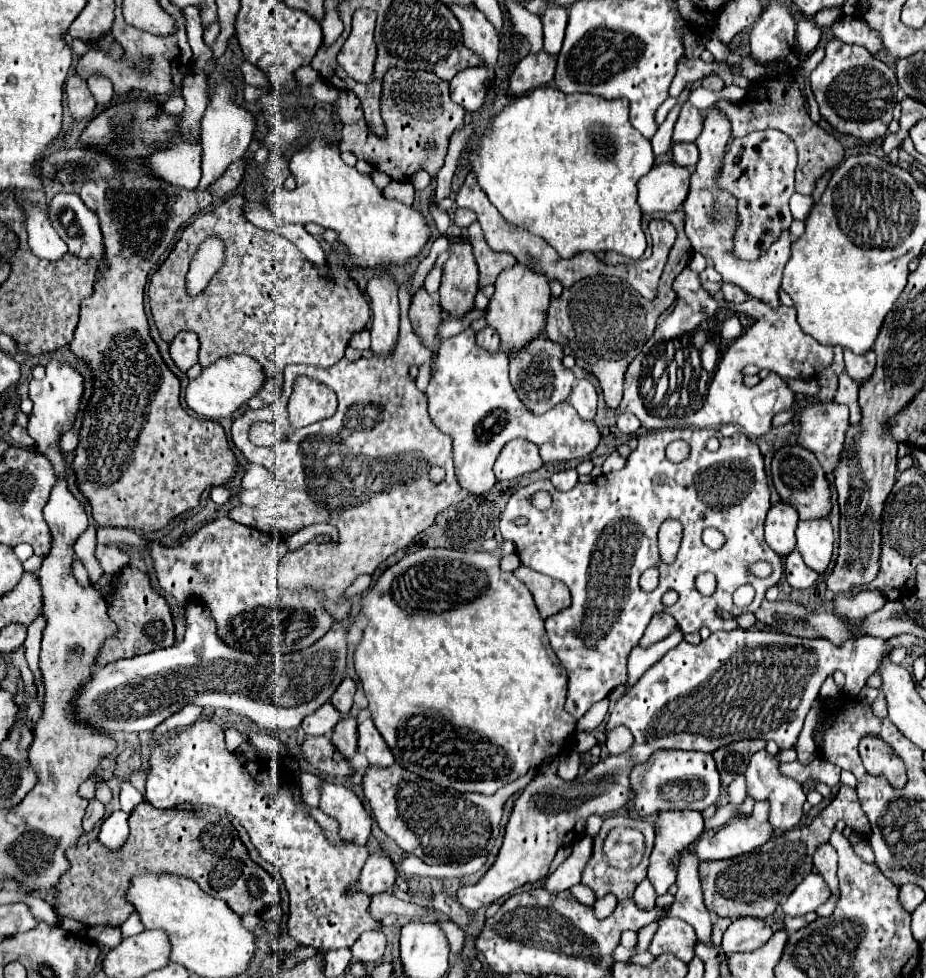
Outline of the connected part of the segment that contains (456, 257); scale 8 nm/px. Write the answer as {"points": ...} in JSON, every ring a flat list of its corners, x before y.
{"points":[[470,243,452,245,452,255,440,285,440,307,450,317,464,317,474,309,478,291,478,269]]}

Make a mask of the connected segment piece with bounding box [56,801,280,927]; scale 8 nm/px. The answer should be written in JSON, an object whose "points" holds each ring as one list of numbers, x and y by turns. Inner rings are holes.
{"points":[[142,801,130,815,130,837,126,845,118,851,108,851,102,847,100,841,92,841,88,845,74,845,66,851,66,859,70,861,70,869,60,877,58,881,58,907,56,911,62,913,62,917,74,917,86,925,114,925,120,927,132,913,134,905,126,901,126,889,130,887,132,877,146,875,146,873,172,873,182,875,192,881,196,881,208,895,224,899,228,907,238,913,252,913,260,915,266,911,272,903,280,901,278,883,260,867,256,865,244,843,240,841,238,833,234,831,232,823,218,815,218,813,196,813,196,811,184,811,184,809,156,809]]}

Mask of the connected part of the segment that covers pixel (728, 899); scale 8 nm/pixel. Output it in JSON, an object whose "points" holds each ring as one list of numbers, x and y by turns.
{"points":[[842,785,834,801,812,821,812,825,786,831,780,837,768,841,762,849,756,849,752,853,722,861,702,861,698,867,698,875,702,881,706,909,714,911,718,917,730,919,766,919,768,915,772,915,778,901,782,901,782,897,786,899,792,889,796,889,796,885,812,871,812,855,820,843,826,843,830,839,830,833,838,819,844,819,852,831,860,831,862,835,870,833,870,823,866,815,862,815,856,791,852,787]]}

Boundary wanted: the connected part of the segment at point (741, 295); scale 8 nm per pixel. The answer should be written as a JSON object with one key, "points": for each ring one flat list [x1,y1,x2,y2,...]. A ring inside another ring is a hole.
{"points":[[722,283,722,295,726,301,734,301,734,303,744,303,748,299,748,293,742,287,730,283]]}

